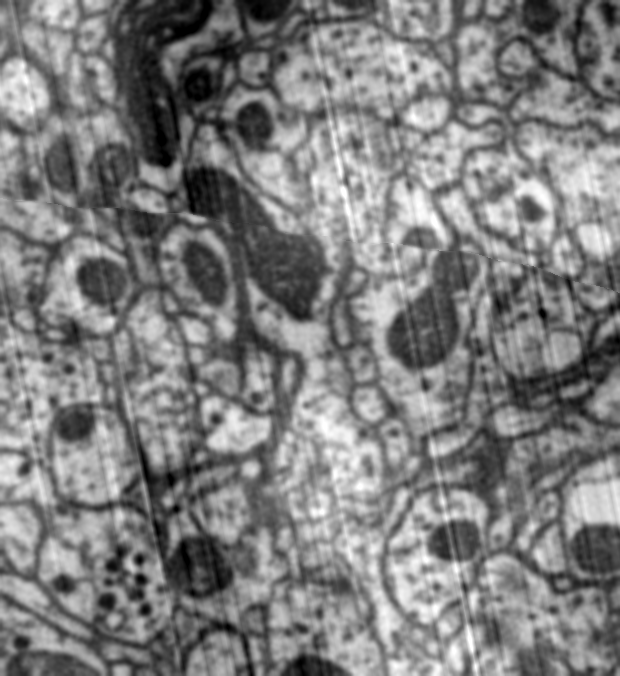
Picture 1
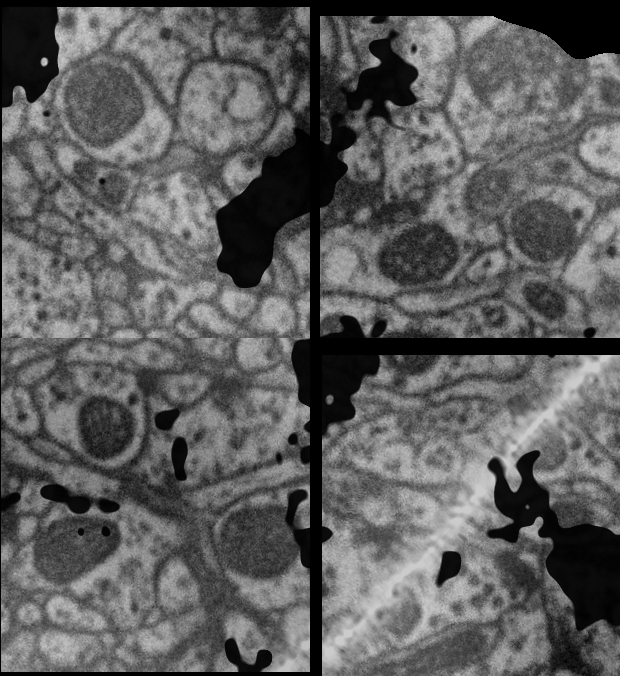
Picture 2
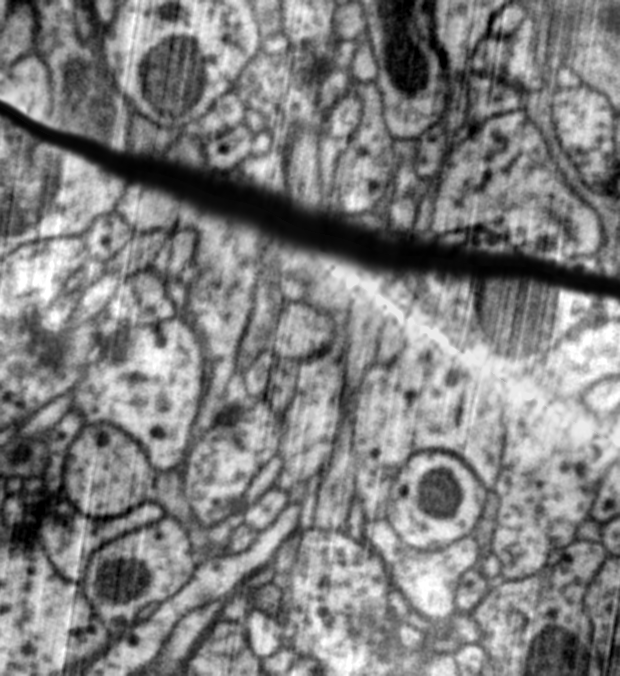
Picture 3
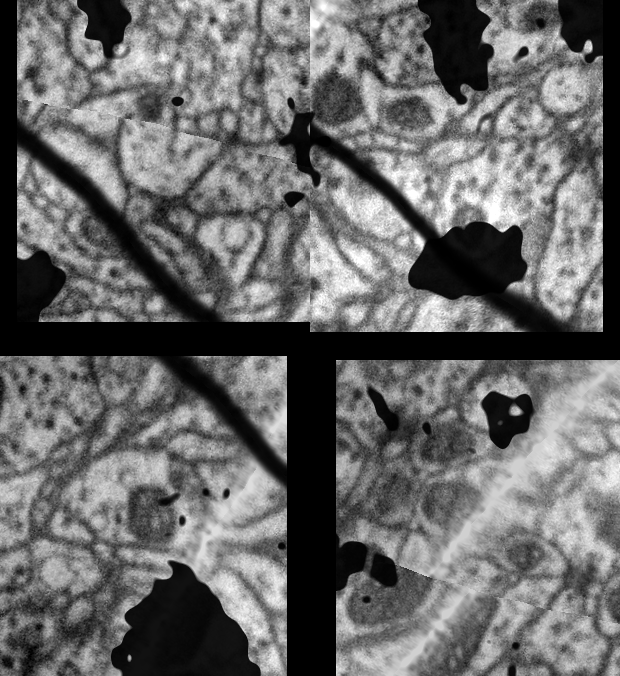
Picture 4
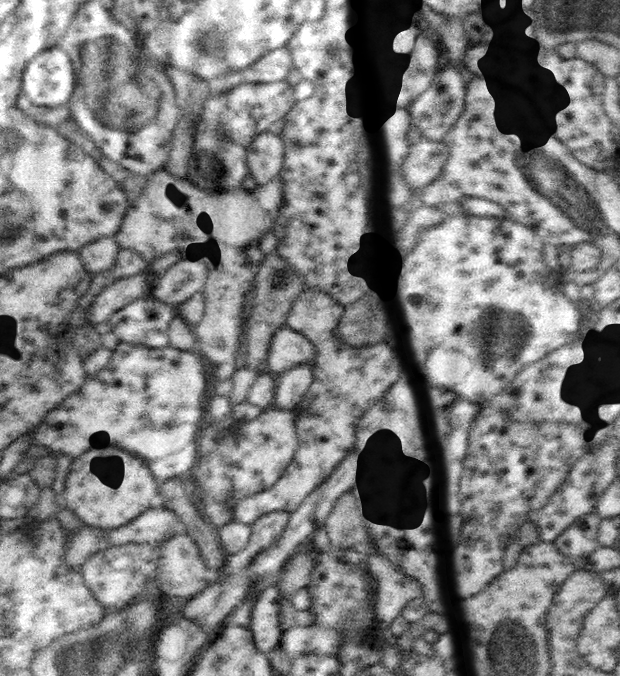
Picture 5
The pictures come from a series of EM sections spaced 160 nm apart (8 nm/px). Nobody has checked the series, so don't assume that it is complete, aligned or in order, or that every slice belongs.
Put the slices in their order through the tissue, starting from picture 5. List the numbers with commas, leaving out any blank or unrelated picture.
5, 3, 2, 4, 1

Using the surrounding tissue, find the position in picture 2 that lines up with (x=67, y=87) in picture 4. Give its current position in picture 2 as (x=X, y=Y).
(x=198, y=36)

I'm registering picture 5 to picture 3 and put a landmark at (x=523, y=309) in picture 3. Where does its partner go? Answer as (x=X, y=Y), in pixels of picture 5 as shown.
(x=504, y=344)

